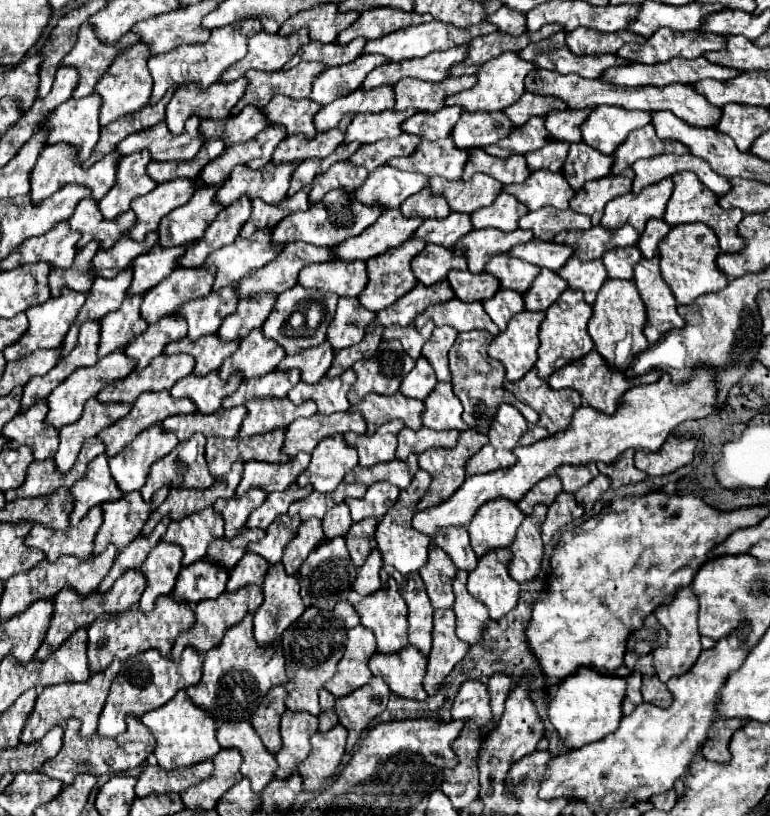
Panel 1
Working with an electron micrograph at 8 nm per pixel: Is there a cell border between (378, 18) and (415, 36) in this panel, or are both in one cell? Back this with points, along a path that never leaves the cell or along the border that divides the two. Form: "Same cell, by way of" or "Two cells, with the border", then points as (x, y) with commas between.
Two cells, with the border (367, 40), (390, 36), (390, 33), (398, 32), (400, 29), (429, 23), (433, 20)

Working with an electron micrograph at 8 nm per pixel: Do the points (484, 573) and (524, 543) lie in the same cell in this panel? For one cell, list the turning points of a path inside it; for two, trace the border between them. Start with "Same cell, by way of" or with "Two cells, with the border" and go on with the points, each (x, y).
Two cells, with the border (510, 548), (510, 551), (512, 551), (513, 555), (512, 560), (510, 561), (509, 568), (510, 577), (512, 577), (514, 581), (517, 581), (520, 584)

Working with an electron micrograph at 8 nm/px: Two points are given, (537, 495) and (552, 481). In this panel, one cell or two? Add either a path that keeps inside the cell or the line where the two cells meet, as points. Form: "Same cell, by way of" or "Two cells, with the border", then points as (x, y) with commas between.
Same cell, by way of (546, 497)

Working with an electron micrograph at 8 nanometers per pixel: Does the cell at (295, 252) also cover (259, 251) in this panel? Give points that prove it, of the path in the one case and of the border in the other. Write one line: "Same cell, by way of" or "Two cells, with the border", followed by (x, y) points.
Two cells, with the border (237, 286), (240, 281), (245, 280), (253, 272), (257, 272), (258, 269), (273, 261), (283, 249), (283, 246)

